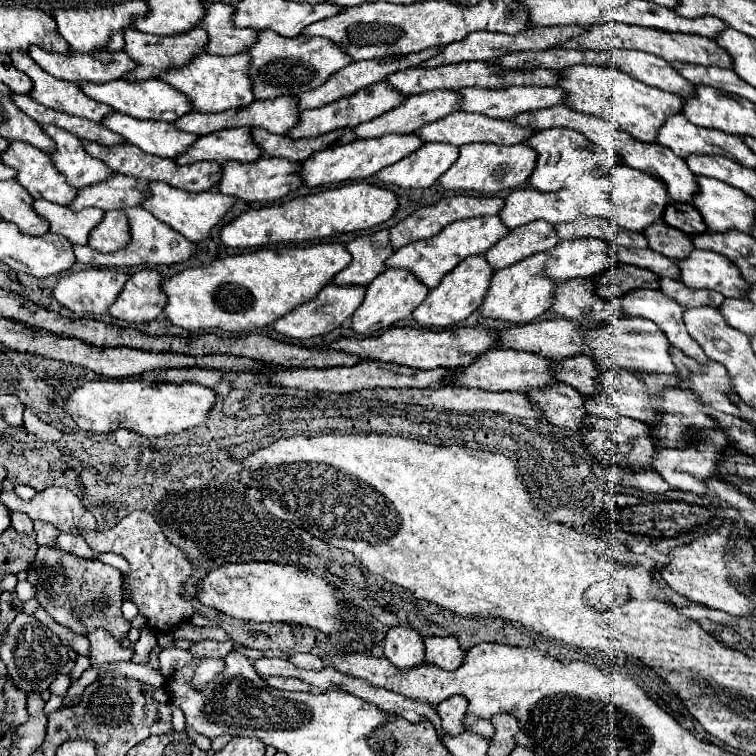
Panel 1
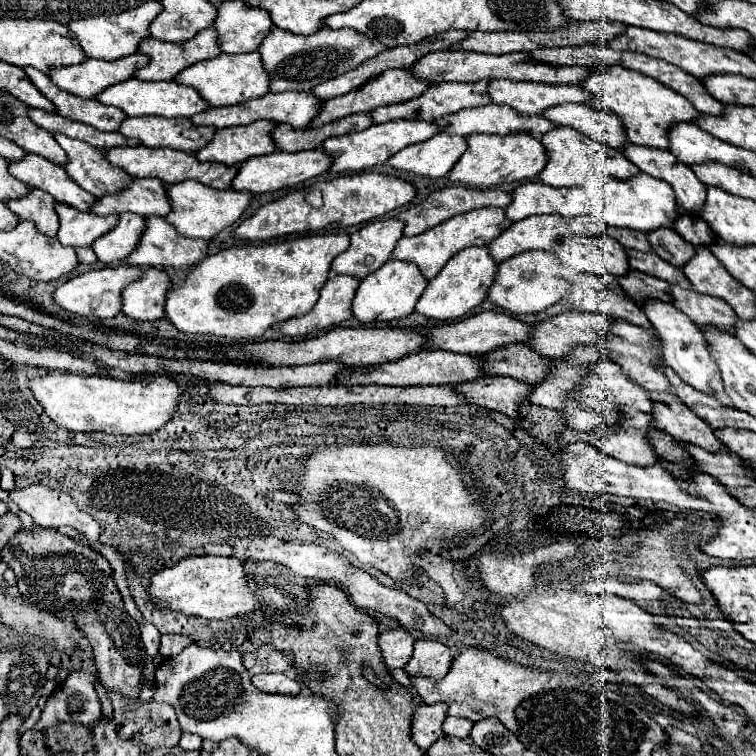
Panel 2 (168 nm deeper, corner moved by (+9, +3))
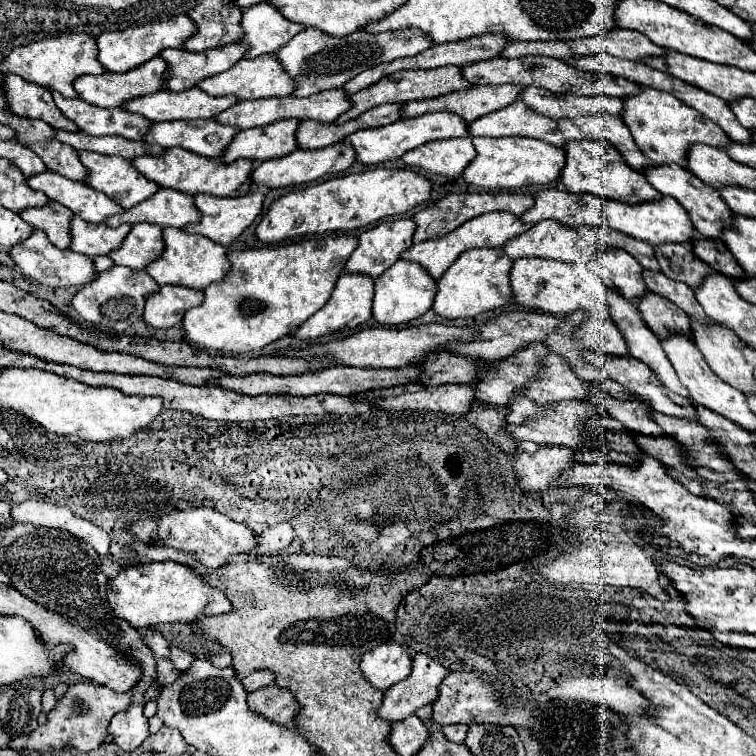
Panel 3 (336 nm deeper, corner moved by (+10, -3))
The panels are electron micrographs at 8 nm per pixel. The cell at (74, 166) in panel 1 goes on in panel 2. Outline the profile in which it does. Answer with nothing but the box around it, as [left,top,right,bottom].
[53,134,131,198]

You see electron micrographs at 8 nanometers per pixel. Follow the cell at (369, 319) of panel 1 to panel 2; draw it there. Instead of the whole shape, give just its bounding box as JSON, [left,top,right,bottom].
[353,260,427,324]

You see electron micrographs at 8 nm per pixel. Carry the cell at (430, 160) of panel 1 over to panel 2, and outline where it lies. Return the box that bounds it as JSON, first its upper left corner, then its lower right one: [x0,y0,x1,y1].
[387,132,467,178]

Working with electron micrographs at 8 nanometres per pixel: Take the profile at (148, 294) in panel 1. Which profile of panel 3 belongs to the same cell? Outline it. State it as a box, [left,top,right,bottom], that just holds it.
[142,286,202,328]

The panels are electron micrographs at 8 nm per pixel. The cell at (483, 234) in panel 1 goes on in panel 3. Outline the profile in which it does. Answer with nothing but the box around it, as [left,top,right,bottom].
[400,212,532,280]

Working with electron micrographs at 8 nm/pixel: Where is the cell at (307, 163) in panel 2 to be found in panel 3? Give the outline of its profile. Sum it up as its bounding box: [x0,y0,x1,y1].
[252,142,354,188]

